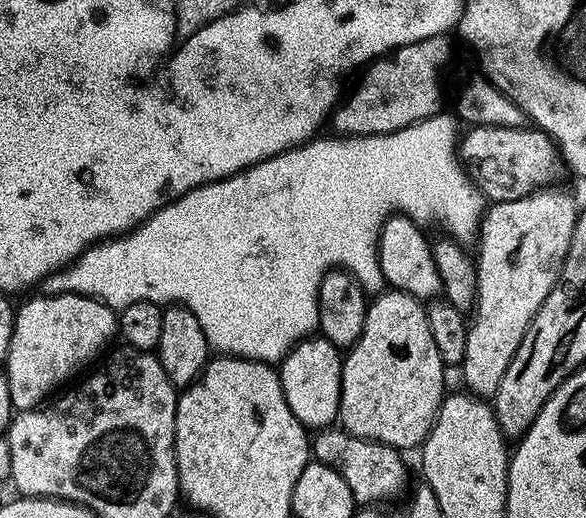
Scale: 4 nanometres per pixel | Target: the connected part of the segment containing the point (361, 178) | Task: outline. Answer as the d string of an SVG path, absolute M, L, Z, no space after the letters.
M445 110L439 111L431 118L423 118L411 126L403 126L403 130L395 130L387 134L322 135L320 138L300 144L298 148L289 148L286 152L279 153L278 156L267 158L250 168L244 168L233 176L216 180L210 184L201 184L198 188L185 192L171 203L164 204L159 210L155 210L142 224L138 224L131 231L102 240L100 244L93 244L58 272L50 272L43 281L44 291L50 296L58 296L64 292L90 296L114 310L131 306L131 302L143 302L144 300L162 306L182 304L187 310L191 310L191 314L195 314L195 319L199 321L203 334L207 334L207 342L214 353L223 356L241 356L244 360L261 360L264 364L276 365L297 343L305 337L313 336L318 331L317 295L319 294L319 282L323 282L327 272L332 272L334 268L344 268L357 279L366 293L376 294L382 291L385 279L379 270L377 238L381 233L382 223L389 217L400 214L409 220L416 221L421 226L429 223L442 224L449 231L446 233L458 242L466 242L465 240L469 239L472 241L478 235L487 201L465 172L465 166L459 155L459 131L457 132L459 121L456 115L449 113L448 116L447 113L448 111Z

